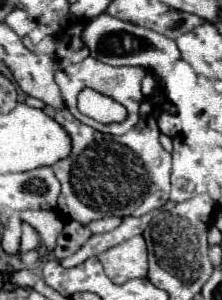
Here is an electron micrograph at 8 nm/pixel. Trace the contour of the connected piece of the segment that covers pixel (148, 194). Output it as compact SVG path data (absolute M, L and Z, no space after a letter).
M45 106L47 116L57 120L71 136L73 150L65 160L55 162L53 172L61 182L59 210L71 220L89 224L107 216L143 216L169 200L171 154L159 144L157 114L143 112L137 126L123 136L101 134L79 120L67 108Z

